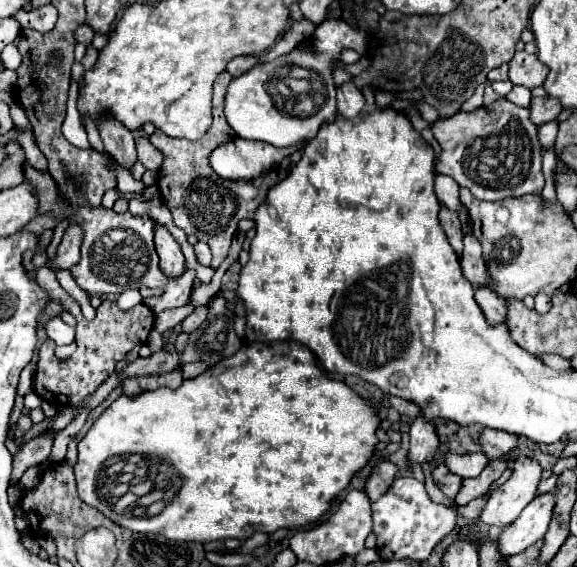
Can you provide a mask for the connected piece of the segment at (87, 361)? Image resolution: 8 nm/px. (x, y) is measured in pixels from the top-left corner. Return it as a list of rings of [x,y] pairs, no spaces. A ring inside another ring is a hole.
[[[47,266],[39,268],[35,272],[35,280],[41,286],[41,290],[45,290],[49,294],[49,298],[53,302],[61,304],[63,310],[67,310],[77,320],[77,326],[75,326],[77,350],[67,360],[59,360],[53,354],[55,342],[45,340],[39,348],[39,362],[37,362],[33,390],[39,398],[43,398],[43,400],[47,400],[55,406],[59,406],[59,404],[79,406],[89,396],[89,392],[93,394],[95,388],[115,370],[115,364],[119,360],[123,360],[127,352],[131,352],[135,346],[147,342],[147,336],[153,328],[155,314],[145,304],[133,306],[131,310],[123,312],[123,310],[117,308],[115,302],[103,300],[103,304],[97,308],[97,316],[93,320],[85,320],[83,314],[81,314],[79,304],[59,286],[59,282],[55,278],[55,272],[51,268],[47,268]]]

